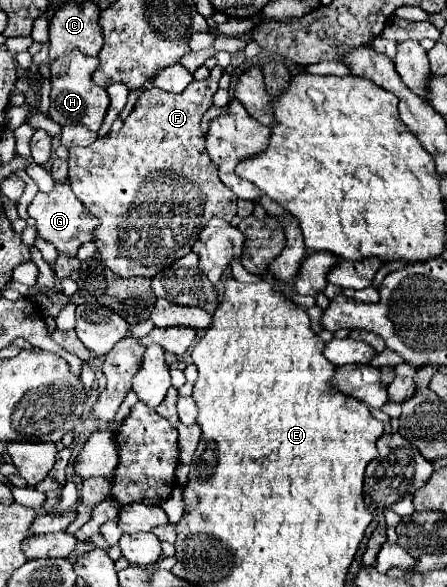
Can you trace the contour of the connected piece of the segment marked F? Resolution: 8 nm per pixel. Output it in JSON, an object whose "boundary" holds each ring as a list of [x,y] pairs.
{"boundary":[[[214,67],[208,79],[194,79],[188,89],[178,95],[156,87],[146,89],[118,133],[108,133],[88,147],[70,149],[68,181],[88,213],[100,219],[94,243],[102,261],[118,277],[154,277],[166,269],[166,265],[172,265],[192,251],[192,245],[208,219],[220,217],[232,221],[236,217],[238,197],[220,181],[218,167],[204,149],[204,133],[200,129],[204,113],[212,107],[212,95],[218,91],[222,73],[222,67]]]}

